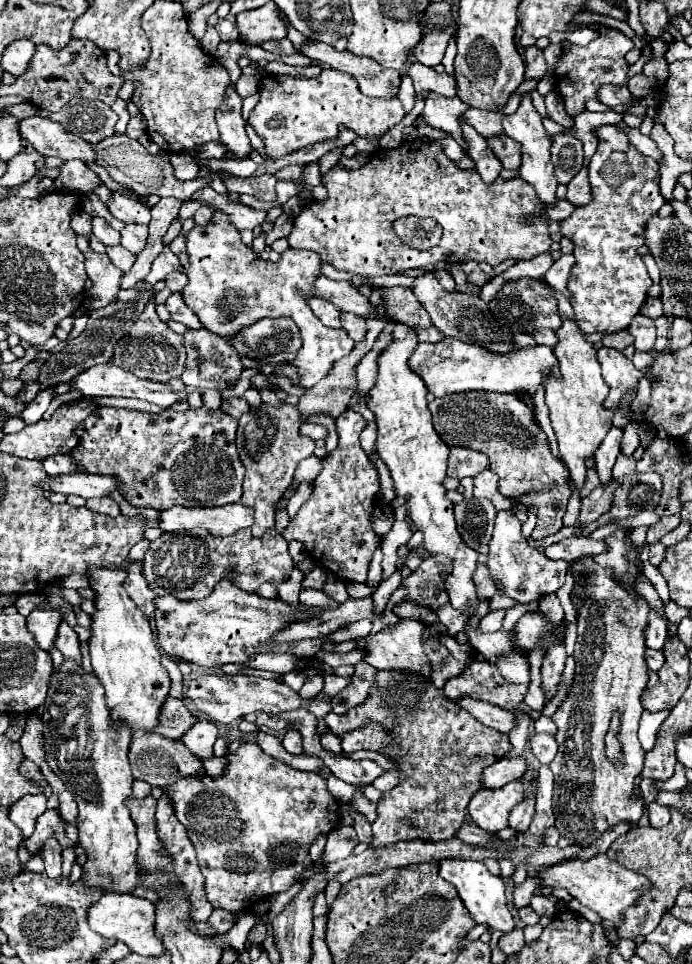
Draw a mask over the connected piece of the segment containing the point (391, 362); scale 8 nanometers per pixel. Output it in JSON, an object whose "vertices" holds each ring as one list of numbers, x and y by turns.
{"vertices":[[396,324,396,328,392,330,392,344,388,344,378,356,378,376,374,388,368,390,366,406,376,416,376,452,390,468,396,494,410,496,406,508,410,512,412,524,420,532,424,532,424,548,430,554,448,554,454,558,454,572,448,574,448,578,444,580,450,604,468,606,468,614,472,616,478,606,472,582,478,552,462,542,456,530,452,502,446,498,446,488,442,486,442,480,446,478,446,458,450,448,440,440,430,422,430,410,426,400,428,390,422,378,408,366,408,358,412,356,416,344,416,330,404,324]]}

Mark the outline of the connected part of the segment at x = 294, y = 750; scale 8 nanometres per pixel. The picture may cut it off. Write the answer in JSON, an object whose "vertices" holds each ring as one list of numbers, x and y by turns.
{"vertices":[[288,730,284,734,284,740,282,740,282,746,286,748,286,752,290,754,302,754,302,742,300,742,300,734,296,730]]}

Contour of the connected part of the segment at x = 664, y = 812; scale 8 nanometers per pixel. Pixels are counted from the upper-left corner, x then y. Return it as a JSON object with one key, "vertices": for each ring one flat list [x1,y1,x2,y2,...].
{"vertices":[[652,802,652,804,648,804,648,810,650,810,650,824,654,828,662,828,670,822,670,810,668,808]]}

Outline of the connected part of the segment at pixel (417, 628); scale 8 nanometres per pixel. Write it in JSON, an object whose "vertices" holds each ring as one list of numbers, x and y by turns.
{"vertices":[[400,620,390,630,380,630,380,632,372,632,370,636,356,638,356,644,360,650,364,650,364,662,368,662,370,666,374,666,378,670,412,670,416,674,424,674,430,678,430,664,428,664,428,658,422,648,424,630,426,630,424,622]]}

